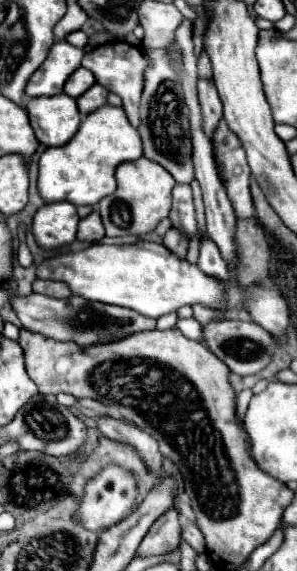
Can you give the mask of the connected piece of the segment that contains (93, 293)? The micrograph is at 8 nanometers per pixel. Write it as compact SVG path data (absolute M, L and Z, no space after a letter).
M135 242L135 244L91 244L79 252L63 252L47 258L35 266L37 276L51 276L41 280L59 280L69 286L75 296L91 302L115 304L137 310L143 316L159 318L181 306L205 304L209 308L223 308L225 284L205 276L199 266L171 256L163 244Z

